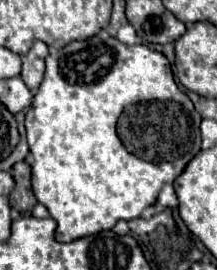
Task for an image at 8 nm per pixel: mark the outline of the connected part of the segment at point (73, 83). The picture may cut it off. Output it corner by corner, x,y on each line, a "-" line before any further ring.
107,31
65,45
51,53
45,63
43,83
25,117
27,143
35,159
31,165
31,185
37,201
43,203
57,221
55,239
69,243
107,231
121,219
137,219
147,205
153,205
163,183
173,183
193,159
199,115
195,111
191,111
191,117
185,113
183,103
191,103
191,99
177,87
163,53
145,45
123,45
107,35

